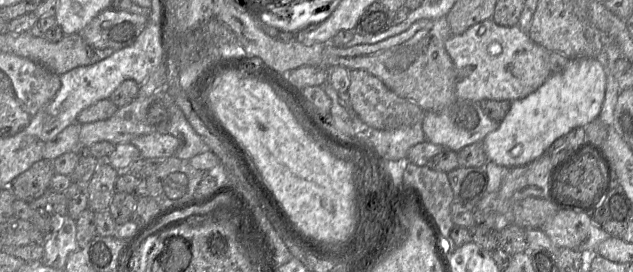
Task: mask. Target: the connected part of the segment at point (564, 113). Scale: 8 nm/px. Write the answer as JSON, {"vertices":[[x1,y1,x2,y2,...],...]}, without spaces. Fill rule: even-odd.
{"vertices":[[569,58,561,72,554,72,534,92,514,100,499,127,486,135,487,160,513,168,528,164,547,153,555,140,599,116,606,91,605,67,597,58]]}

